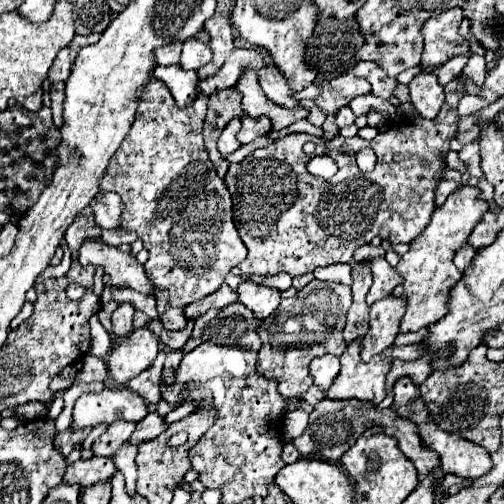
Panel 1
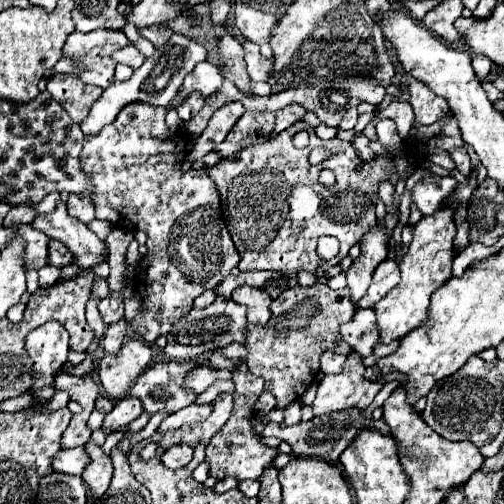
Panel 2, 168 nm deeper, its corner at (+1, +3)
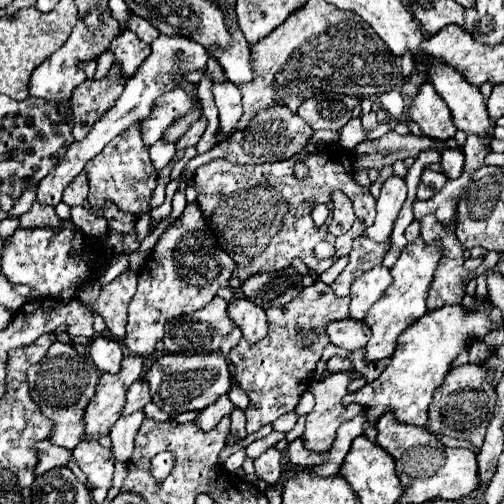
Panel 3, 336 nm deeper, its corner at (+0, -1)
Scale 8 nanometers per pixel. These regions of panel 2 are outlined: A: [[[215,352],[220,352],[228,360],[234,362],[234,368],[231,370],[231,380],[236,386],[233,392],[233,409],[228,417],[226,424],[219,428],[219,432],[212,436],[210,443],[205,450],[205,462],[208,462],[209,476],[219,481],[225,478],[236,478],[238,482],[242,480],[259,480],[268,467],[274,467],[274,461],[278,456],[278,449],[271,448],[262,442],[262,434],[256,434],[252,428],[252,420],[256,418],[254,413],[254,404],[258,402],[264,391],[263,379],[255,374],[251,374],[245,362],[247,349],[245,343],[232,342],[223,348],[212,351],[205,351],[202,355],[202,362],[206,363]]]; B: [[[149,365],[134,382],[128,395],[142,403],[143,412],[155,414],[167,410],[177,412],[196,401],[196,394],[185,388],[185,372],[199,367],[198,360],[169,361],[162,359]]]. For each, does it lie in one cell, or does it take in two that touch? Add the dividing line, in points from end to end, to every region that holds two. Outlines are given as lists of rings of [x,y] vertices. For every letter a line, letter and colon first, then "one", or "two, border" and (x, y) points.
A: one
B: one

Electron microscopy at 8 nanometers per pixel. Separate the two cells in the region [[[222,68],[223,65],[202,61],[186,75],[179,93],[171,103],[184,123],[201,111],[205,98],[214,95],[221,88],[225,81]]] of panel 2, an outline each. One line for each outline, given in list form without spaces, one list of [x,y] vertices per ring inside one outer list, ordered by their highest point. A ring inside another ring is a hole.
[[[208,61],[198,63],[186,75],[182,86],[179,88],[179,93],[171,103],[171,107],[179,106],[180,98],[189,95],[194,90],[201,93],[205,98],[214,95],[225,81],[224,76],[222,76],[222,68],[223,65],[211,64]]]
[[[196,90],[190,92],[189,95],[180,98],[179,106],[175,106],[176,112],[179,118],[186,123],[188,120],[193,119],[202,106],[204,106],[205,97],[198,93]]]

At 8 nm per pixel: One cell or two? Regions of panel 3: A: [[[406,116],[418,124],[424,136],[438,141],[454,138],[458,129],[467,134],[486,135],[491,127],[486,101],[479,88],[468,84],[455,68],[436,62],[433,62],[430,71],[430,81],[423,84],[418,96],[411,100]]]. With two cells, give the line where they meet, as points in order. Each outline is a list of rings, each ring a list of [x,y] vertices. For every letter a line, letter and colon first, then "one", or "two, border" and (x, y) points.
A: two, border (430, 81), (448, 107), (452, 121), (458, 128)

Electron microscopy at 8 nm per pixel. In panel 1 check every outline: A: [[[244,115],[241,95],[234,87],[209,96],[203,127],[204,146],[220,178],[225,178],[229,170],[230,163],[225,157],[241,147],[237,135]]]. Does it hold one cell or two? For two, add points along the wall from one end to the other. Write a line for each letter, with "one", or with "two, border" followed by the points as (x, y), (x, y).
A: two, border (241, 118), (239, 116), (234, 117), (218, 135), (216, 140), (217, 149), (224, 158)

